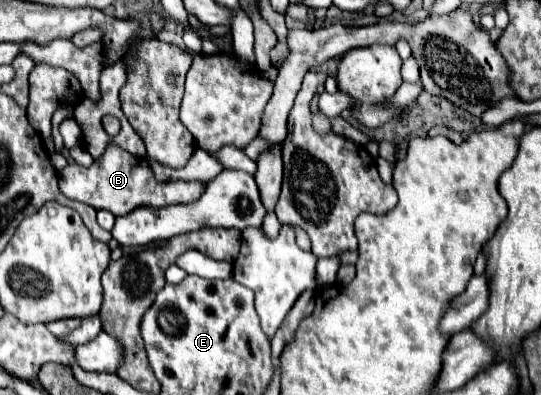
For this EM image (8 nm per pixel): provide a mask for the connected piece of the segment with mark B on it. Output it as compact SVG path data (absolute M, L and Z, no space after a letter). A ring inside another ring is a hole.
M108 144L104 156L96 158L92 166L80 166L76 162L68 162L66 168L60 172L60 190L64 196L72 200L80 200L90 204L92 208L110 210L114 216L124 216L136 208L162 208L168 204L180 204L196 200L204 190L204 180L172 180L160 182L148 162L148 158L132 156L128 150L118 148L116 144Z

